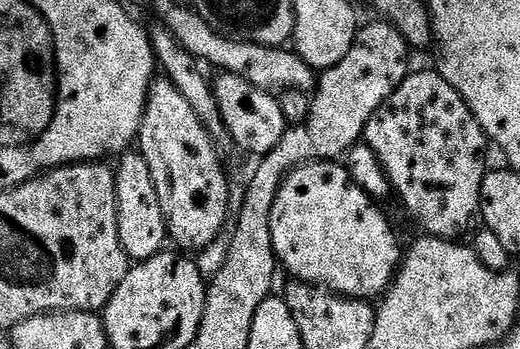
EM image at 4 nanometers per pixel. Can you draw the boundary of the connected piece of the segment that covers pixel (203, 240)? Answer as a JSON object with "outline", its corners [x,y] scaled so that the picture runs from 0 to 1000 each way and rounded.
{"outline":[[[296,226],[287,252],[287,278],[279,295],[279,324],[271,352],[267,433],[271,450],[283,464],[283,476],[290,476],[290,510],[298,521],[298,544],[306,544],[306,590],[313,590],[323,685],[331,696],[335,688],[342,699],[335,702],[348,716],[363,716],[356,711],[388,716],[404,705],[435,656],[431,653],[433,630],[442,628],[444,542],[440,542],[440,516],[433,507],[431,476],[435,473],[429,467],[425,438],[417,433],[417,421],[402,393],[402,378],[390,361],[390,350],[383,350],[383,327],[367,315],[367,292],[360,292],[360,281],[352,281],[352,269],[337,258],[327,229]]]}

